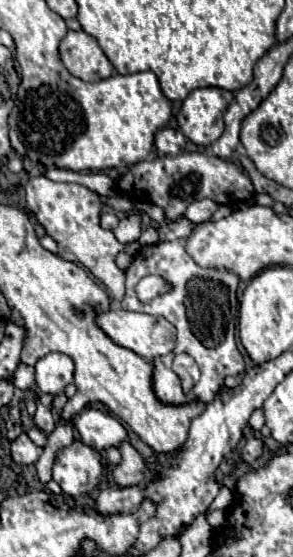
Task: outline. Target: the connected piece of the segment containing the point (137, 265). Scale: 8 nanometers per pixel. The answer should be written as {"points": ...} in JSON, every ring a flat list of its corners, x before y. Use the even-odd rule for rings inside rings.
{"points":[[175,239,175,241,161,241,155,245,143,245,135,255,125,271,127,281,125,281,125,297,121,299,121,309,127,311,141,311,149,315,161,315,165,317,171,325,177,329,177,347,165,357,157,357,153,361,155,365,155,375,153,375,153,387,157,397,163,403,171,405,183,405,187,403,187,393,181,389,179,377,171,369,171,361,177,353,189,353,199,369,201,377,189,391,193,397,203,403,211,403,215,393,223,387,223,379,227,375,239,375,245,369,245,361,235,345,235,323,237,323,237,287,239,287,239,277,231,271,219,271,219,269,203,269,199,267,191,255,185,251,185,239],[147,275,159,275,163,277,171,289,167,293,157,295,149,303,139,303,135,297,135,285,139,283,141,277]]}

